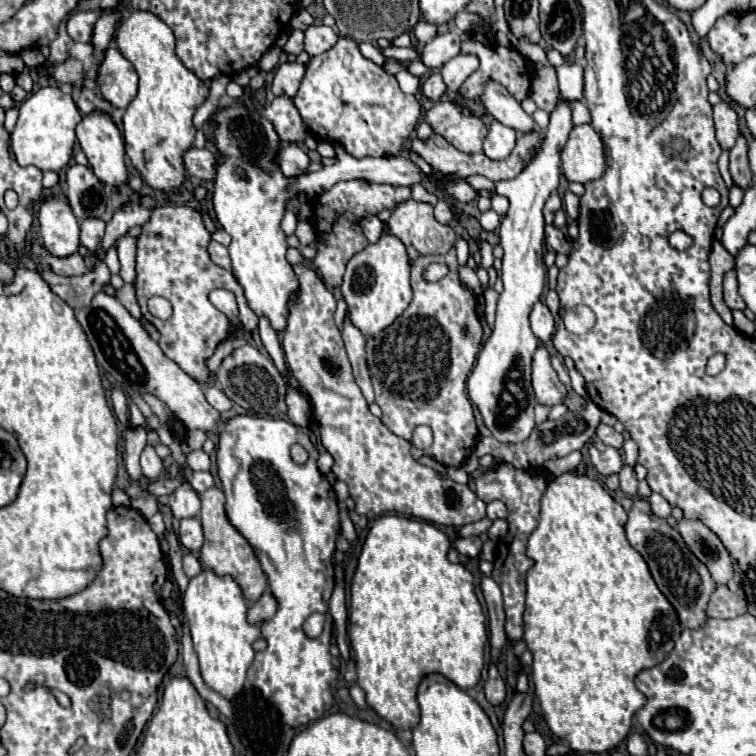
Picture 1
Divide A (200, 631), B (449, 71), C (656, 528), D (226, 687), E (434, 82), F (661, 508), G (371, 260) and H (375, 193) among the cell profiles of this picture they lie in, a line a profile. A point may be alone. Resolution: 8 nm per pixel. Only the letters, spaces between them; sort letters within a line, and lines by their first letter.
A D
B
C
E
F
G
H

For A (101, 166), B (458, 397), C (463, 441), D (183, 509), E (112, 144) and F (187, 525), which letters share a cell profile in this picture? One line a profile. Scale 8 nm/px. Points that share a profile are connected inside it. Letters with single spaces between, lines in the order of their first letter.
A E
B C
D
F

